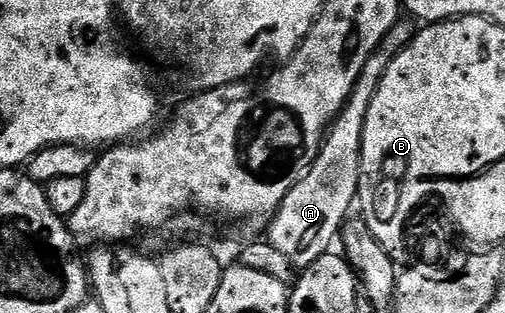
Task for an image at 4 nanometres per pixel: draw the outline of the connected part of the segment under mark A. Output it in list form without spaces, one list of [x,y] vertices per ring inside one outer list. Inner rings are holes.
[[[399,21],[386,34],[386,40],[368,57],[360,77],[352,89],[350,99],[342,106],[342,111],[333,119],[326,131],[322,144],[318,147],[316,161],[312,169],[292,185],[288,197],[274,212],[270,223],[268,241],[284,253],[296,269],[305,269],[331,250],[339,238],[342,224],[346,222],[358,198],[360,185],[360,157],[362,156],[362,134],[364,121],[368,117],[368,105],[376,97],[376,89],[392,61],[409,45],[412,30],[405,21]]]

